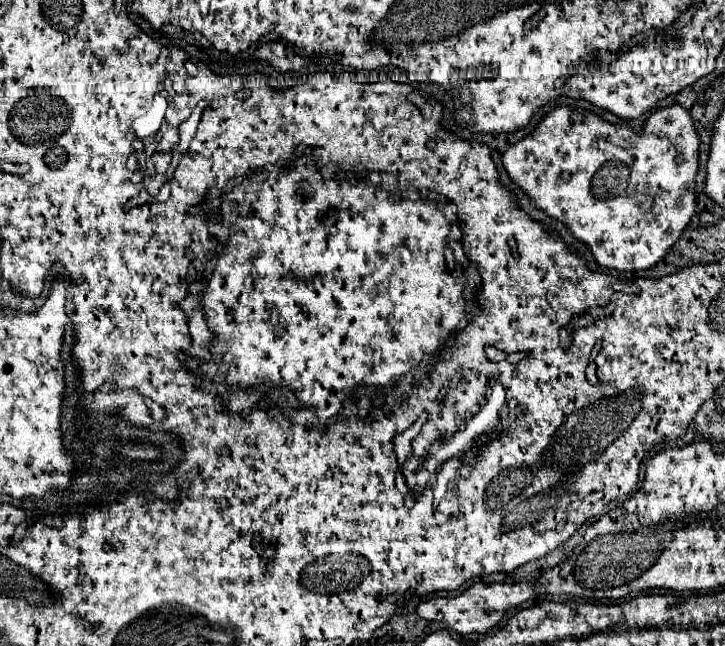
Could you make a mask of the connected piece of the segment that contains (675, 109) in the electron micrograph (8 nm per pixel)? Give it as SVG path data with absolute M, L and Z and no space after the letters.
M679 104L675 106L669 106L669 108L661 108L657 112L653 112L649 116L649 120L645 122L643 130L635 132L631 126L627 124L611 124L603 118L599 118L597 114L589 112L589 110L571 110L569 106L557 106L555 110L551 110L541 122L539 126L527 136L523 138L521 142L513 144L511 148L507 148L507 152L503 154L503 166L509 174L509 178L527 194L527 198L535 204L535 208L543 210L549 218L553 220L559 220L567 226L567 230L573 234L573 238L577 238L579 242L587 244L595 262L599 266L605 266L605 268L615 268L615 270L647 270L651 266L655 266L665 254L667 250L679 240L681 232L685 230L685 226L689 224L689 220L693 218L695 214L695 192L693 192L693 184L695 184L695 174L697 174L697 150L699 150L699 136L695 132L695 126L693 126L693 118L689 114L689 110L681 108Z

